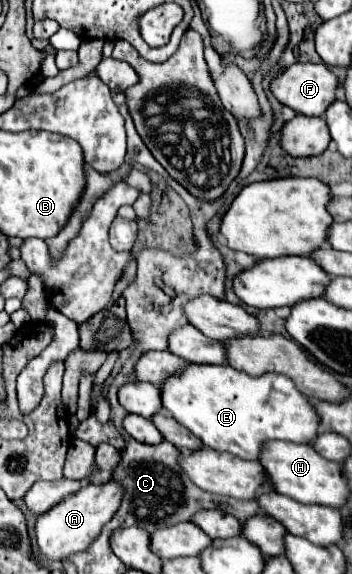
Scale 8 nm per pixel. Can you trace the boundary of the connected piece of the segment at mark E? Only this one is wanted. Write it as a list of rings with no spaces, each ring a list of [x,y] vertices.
[[[188,363],[186,369],[162,381],[160,393],[162,407],[206,447],[228,451],[242,459],[258,459],[260,447],[268,439],[310,443],[318,435],[318,415],[310,399],[294,387],[290,377],[280,373],[254,377],[236,371],[228,363]]]

